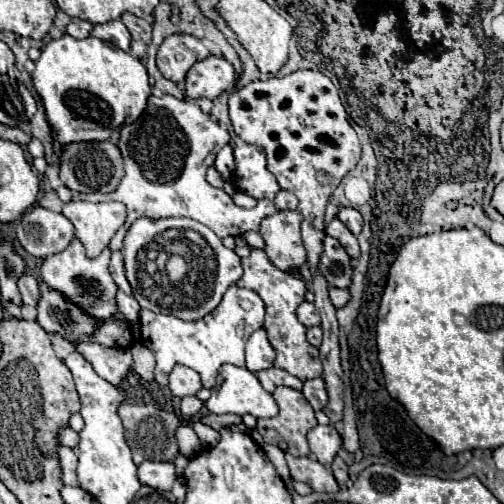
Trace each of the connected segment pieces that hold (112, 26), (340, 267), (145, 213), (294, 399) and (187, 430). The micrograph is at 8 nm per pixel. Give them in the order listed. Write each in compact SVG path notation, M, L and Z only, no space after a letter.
M114 19L104 25L94 25L90 35L96 39L102 39L102 41L108 41L122 51L130 51L130 33L120 19Z
M326 235L322 241L322 257L318 267L320 267L320 275L328 279L328 285L340 289L350 285L350 277L352 277L350 257L346 255L344 247L330 235Z
M152 95L148 99L146 111L132 123L124 125L120 129L120 151L124 159L124 171L122 183L114 193L102 195L102 193L80 193L78 197L84 201L120 201L128 209L126 223L122 229L116 231L116 235L110 241L110 251L122 249L122 239L128 231L128 227L138 217L148 219L162 219L162 217L190 217L206 227L210 227L220 239L232 235L240 237L246 231L260 229L260 223L264 217L270 217L276 213L276 207L272 201L262 199L252 209L242 209L232 203L230 195L224 189L214 189L206 181L206 169L214 163L216 153L230 141L228 131L212 121L206 113L200 111L198 105L192 105L190 101L180 101L172 95Z
M276 387L274 399L280 407L280 413L272 419L258 419L256 431L262 435L266 443L280 447L296 457L308 455L306 433L316 427L314 409L304 399L302 391L290 387Z
M180 425L176 431L176 439L178 439L178 447L180 453L186 455L188 459L194 459L200 451L202 451L202 443L198 439L198 435L194 433L194 429L190 425Z

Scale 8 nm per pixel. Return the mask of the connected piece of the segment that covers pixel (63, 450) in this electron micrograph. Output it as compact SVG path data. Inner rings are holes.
M60 447L58 455L60 455L60 465L62 465L64 485L80 487L80 483L76 483L76 453L70 447Z

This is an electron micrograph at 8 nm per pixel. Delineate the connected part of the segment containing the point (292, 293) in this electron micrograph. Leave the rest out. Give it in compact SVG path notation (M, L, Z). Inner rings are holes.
M252 249L250 257L242 259L242 267L244 267L244 275L238 279L236 285L256 291L262 297L264 305L266 305L264 331L268 335L270 345L276 351L274 365L288 371L290 375L298 377L300 381L320 377L322 375L322 361L320 361L318 349L312 347L306 341L306 327L296 319L296 307L298 307L298 303L304 301L304 293L306 293L304 281L292 277L286 271L280 271L276 265L270 263L266 253L260 251L260 249Z

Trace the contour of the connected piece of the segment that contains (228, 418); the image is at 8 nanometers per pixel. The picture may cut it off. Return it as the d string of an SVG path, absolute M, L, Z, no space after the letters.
M208 413L208 415L200 417L200 423L210 425L210 427L216 429L216 431L220 431L222 427L226 427L226 425L230 425L230 423L240 423L240 421L242 421L242 419L240 419L238 415L212 415L212 413Z

